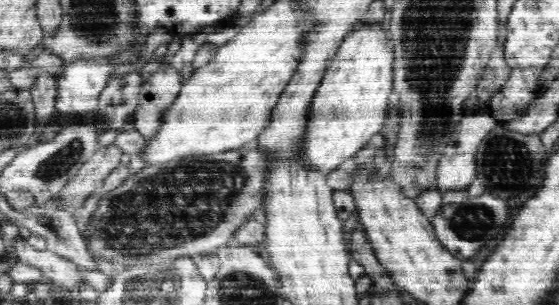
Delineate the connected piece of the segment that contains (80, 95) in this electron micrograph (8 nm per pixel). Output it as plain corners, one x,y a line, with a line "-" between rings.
74,60
72,63
66,63
62,71
56,75
58,97
56,97
55,109
57,113
61,116
64,114
81,116
97,110
100,95
111,81
112,73
117,66
112,60

